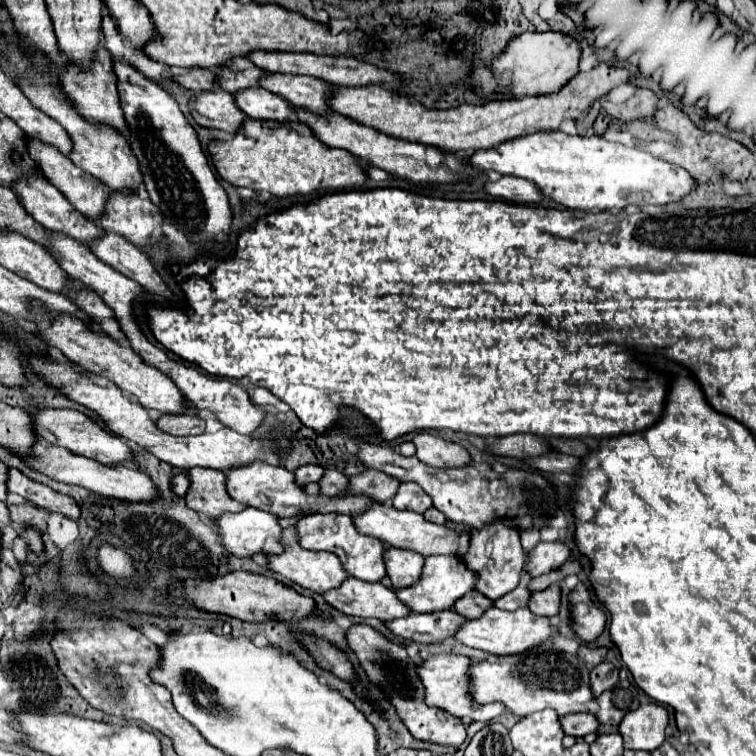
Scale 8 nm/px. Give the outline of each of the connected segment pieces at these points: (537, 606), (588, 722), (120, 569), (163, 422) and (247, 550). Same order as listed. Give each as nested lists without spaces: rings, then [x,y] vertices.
[[[551,584],[549,588],[541,590],[541,592],[533,592],[531,600],[527,604],[527,608],[537,614],[537,616],[557,616],[559,612],[559,602],[561,602],[561,590],[559,584]]]
[[[585,712],[585,714],[567,714],[561,718],[561,724],[563,724],[565,734],[579,738],[589,732],[595,732],[599,726],[599,720],[593,714]]]
[[[109,544],[99,548],[99,566],[113,578],[125,578],[135,574],[133,560],[123,550],[117,550]]]
[[[183,414],[183,416],[159,416],[155,422],[159,430],[173,434],[173,436],[191,436],[191,434],[203,434],[205,432],[205,420],[197,414]]]
[[[245,508],[237,514],[221,514],[213,522],[223,548],[233,556],[245,558],[253,556],[255,552],[279,554],[279,550],[283,550],[279,544],[281,526],[277,520],[279,518],[263,510]]]

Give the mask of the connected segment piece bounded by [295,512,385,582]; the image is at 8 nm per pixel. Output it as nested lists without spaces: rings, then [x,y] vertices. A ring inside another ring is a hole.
[[[329,512],[329,514],[313,514],[305,516],[297,522],[297,540],[305,550],[325,550],[333,552],[341,564],[343,570],[359,578],[363,582],[379,582],[385,576],[385,566],[383,566],[383,542],[373,538],[373,536],[363,536],[357,532],[351,516],[339,514],[339,512]]]

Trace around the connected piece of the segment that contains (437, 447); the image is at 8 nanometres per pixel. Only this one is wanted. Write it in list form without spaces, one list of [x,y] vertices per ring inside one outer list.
[[[417,432],[413,436],[417,458],[435,468],[459,468],[471,464],[471,456],[459,444],[447,442],[431,432]]]

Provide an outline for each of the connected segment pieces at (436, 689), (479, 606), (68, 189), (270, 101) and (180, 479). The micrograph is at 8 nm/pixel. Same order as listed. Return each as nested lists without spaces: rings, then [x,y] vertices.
[[[433,654],[427,660],[423,660],[423,664],[417,666],[417,674],[419,674],[419,680],[425,686],[425,702],[429,706],[441,708],[441,710],[445,710],[445,712],[449,712],[457,718],[467,716],[473,722],[489,722],[489,720],[501,716],[505,706],[501,706],[499,702],[479,706],[471,700],[471,696],[469,696],[469,674],[467,674],[469,666],[471,666],[471,660],[465,658],[465,656],[457,656],[457,654]]]
[[[471,592],[471,594],[465,594],[465,598],[459,598],[459,602],[455,602],[453,610],[457,614],[463,614],[463,618],[479,618],[485,610],[489,610],[493,606],[493,602],[489,598],[485,598],[483,594],[479,592]]]
[[[27,136],[27,146],[31,146],[31,158],[35,158],[35,162],[39,162],[39,166],[43,166],[43,176],[65,194],[65,198],[73,204],[75,210],[79,210],[83,216],[87,216],[91,220],[97,220],[99,214],[103,214],[103,204],[107,200],[107,190],[105,190],[103,182],[99,182],[91,174],[83,172],[79,166],[75,166],[65,154],[61,154],[51,144],[45,144],[45,142],[39,142],[39,140]]]
[[[253,86],[251,90],[241,90],[239,94],[233,94],[237,108],[245,112],[249,118],[257,120],[279,120],[287,122],[293,118],[293,108],[277,94],[271,94],[265,88]]]
[[[187,474],[175,476],[175,478],[171,480],[171,488],[175,490],[177,496],[185,496],[185,492],[189,490],[189,478],[187,478]]]

